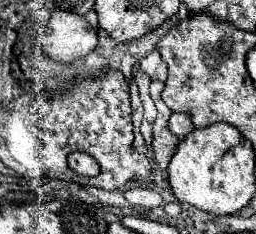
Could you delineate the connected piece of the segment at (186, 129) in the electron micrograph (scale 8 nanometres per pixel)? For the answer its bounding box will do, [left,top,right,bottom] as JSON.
[167,113,195,139]

